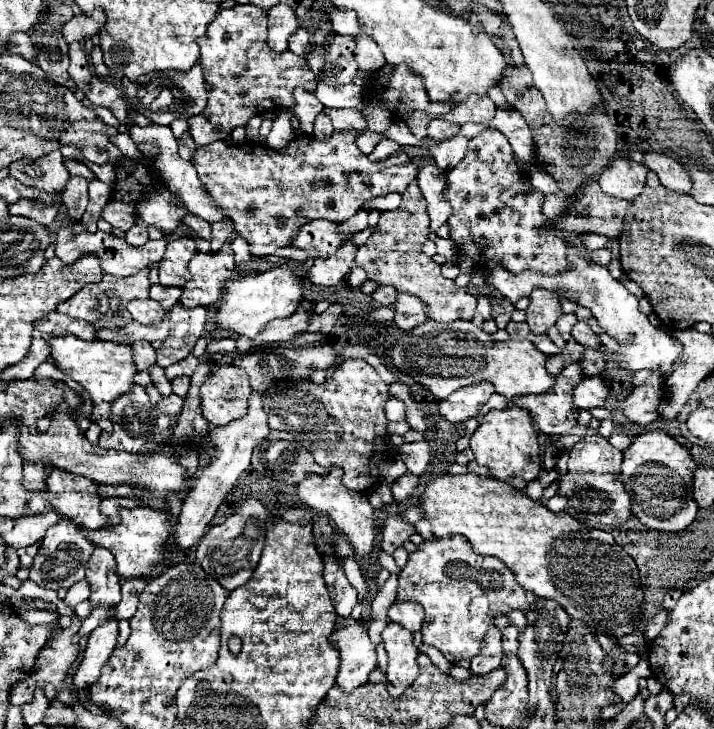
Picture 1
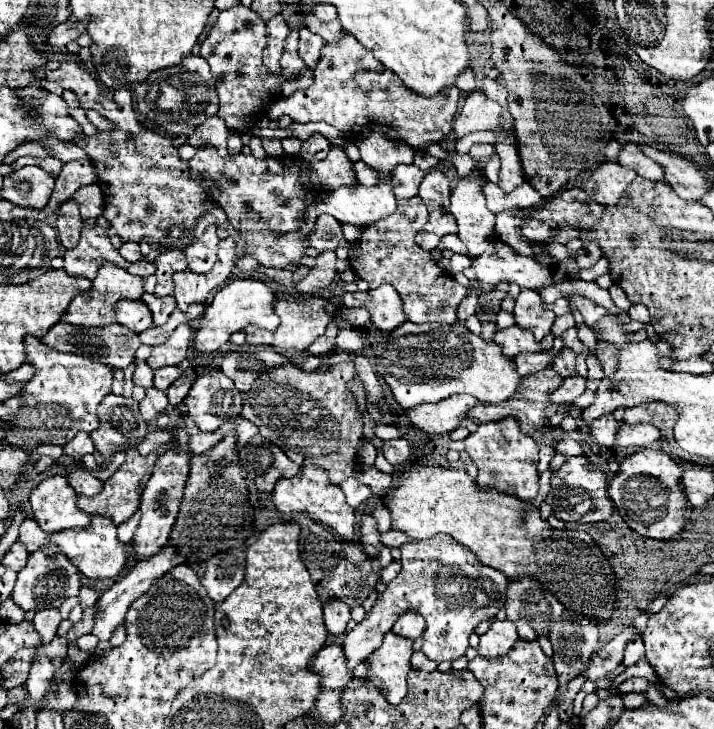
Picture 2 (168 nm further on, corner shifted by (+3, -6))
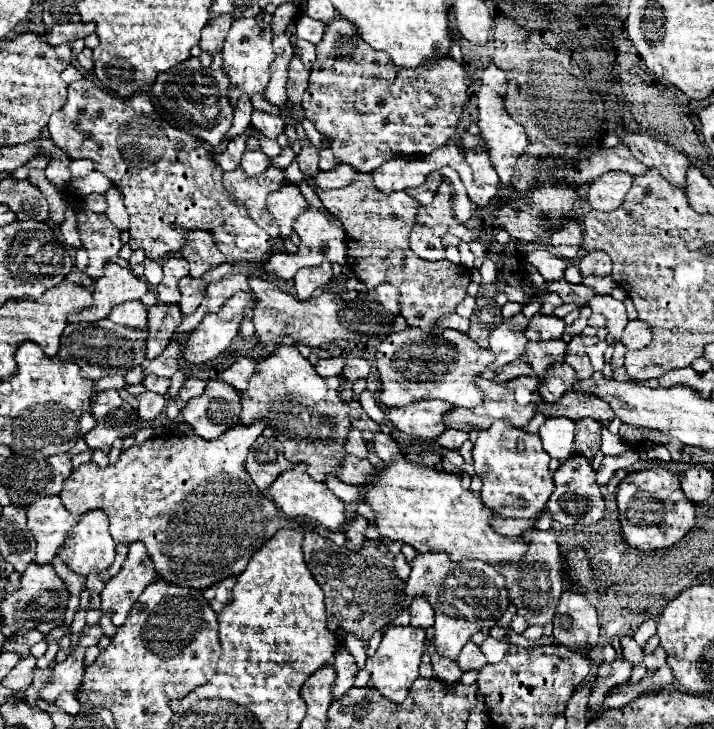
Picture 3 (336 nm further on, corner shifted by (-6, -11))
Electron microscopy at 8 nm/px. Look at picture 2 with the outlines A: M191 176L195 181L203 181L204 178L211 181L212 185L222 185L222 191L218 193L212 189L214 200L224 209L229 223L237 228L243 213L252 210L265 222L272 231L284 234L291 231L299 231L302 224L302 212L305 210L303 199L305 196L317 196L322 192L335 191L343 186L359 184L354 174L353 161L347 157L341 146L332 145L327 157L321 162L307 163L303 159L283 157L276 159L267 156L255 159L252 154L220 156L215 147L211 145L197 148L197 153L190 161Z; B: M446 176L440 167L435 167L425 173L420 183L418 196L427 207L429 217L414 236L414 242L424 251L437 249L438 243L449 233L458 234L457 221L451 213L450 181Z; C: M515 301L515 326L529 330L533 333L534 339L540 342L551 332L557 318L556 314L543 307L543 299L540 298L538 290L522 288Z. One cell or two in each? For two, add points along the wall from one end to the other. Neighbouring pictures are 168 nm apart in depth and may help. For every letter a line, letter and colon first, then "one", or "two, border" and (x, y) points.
A: one
B: one
C: one

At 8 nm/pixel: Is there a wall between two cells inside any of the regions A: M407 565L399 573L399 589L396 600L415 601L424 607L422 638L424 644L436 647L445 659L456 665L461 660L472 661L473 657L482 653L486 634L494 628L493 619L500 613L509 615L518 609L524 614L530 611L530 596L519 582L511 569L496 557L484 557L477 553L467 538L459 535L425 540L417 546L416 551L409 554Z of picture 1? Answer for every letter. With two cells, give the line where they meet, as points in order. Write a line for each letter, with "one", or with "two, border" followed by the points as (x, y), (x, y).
A: one

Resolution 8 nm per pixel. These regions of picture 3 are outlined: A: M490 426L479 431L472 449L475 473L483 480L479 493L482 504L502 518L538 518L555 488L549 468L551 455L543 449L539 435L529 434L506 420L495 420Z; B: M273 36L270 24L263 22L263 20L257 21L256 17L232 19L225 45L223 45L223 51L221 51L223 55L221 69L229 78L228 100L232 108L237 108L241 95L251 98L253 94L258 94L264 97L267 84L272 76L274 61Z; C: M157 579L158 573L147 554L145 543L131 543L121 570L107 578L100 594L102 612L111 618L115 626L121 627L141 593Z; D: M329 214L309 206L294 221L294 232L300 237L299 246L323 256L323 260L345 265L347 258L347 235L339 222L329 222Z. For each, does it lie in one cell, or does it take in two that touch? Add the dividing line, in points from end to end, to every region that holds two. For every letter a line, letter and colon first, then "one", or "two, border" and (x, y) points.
A: one
B: one
C: one
D: one

